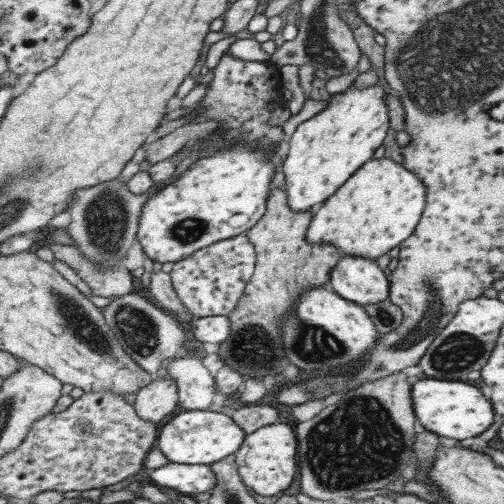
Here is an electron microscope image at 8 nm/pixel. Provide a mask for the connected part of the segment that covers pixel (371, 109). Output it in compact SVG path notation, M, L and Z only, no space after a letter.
M350 85L347 89L330 94L325 107L315 115L311 115L305 122L298 124L290 137L290 147L283 162L282 170L285 174L285 191L289 195L289 204L296 212L307 212L323 203L331 193L335 192L347 178L373 156L373 152L383 142L385 132L390 127L385 105L385 90L382 86L367 86L355 88Z

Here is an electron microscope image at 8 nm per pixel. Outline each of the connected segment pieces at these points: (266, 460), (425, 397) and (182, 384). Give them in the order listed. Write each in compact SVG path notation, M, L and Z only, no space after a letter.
M271 424L258 432L246 436L246 443L236 453L238 472L243 482L259 496L276 496L287 490L295 480L296 433L289 424Z
M423 378L411 386L411 406L415 419L429 432L437 432L444 442L458 442L477 437L486 429L491 430L494 410L491 402L471 384L449 380Z
M188 354L169 362L167 375L177 379L179 402L185 410L218 410L220 393L215 377L203 366L201 358Z

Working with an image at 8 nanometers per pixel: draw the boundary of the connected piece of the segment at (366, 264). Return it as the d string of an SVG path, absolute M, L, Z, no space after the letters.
M341 255L337 266L330 272L327 287L340 297L364 307L388 298L389 284L374 259Z

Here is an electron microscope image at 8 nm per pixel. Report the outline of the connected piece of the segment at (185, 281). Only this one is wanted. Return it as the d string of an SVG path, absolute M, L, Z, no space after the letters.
M243 233L201 248L193 256L174 263L170 272L171 280L179 299L195 317L229 317L246 294L247 283L254 278L257 260L258 252L254 244L250 237Z

